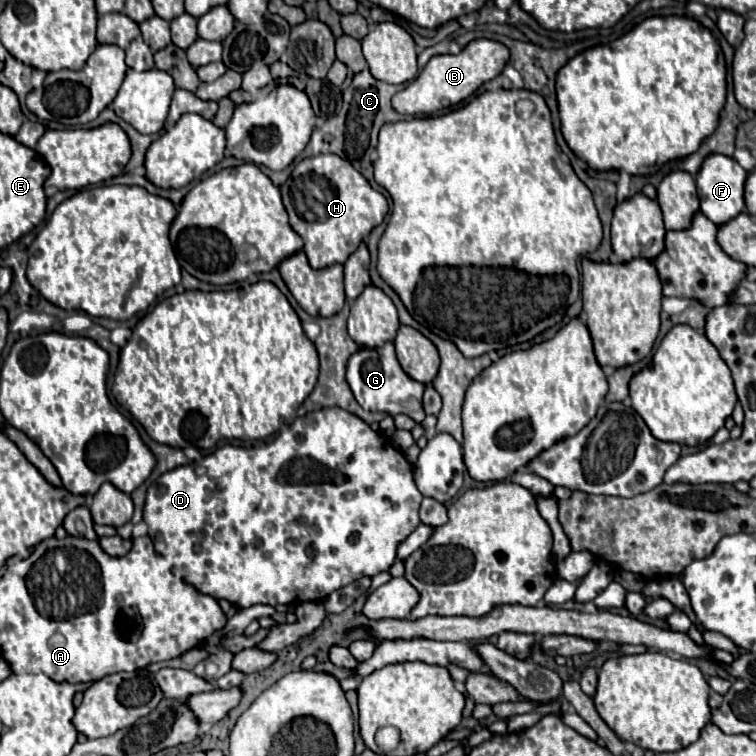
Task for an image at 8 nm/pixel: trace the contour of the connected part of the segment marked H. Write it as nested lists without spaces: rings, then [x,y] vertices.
[[[319,154],[301,160],[293,172],[291,178],[281,186],[281,196],[285,210],[289,212],[289,224],[291,228],[303,238],[305,242],[305,254],[309,258],[311,268],[325,268],[331,264],[343,264],[353,250],[357,250],[359,242],[365,234],[369,234],[377,224],[383,222],[389,206],[381,192],[373,190],[371,184],[365,180],[361,172],[357,172],[349,160],[337,156],[337,154]]]

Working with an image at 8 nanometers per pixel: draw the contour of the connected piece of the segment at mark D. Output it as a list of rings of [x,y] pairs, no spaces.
[[[331,406],[321,408],[315,412],[307,412],[305,416],[297,418],[293,424],[281,428],[277,434],[277,440],[267,440],[261,446],[253,448],[239,448],[239,446],[223,446],[217,448],[213,454],[205,456],[197,464],[179,466],[171,472],[165,472],[147,492],[145,500],[145,512],[143,520],[149,526],[149,538],[153,538],[155,550],[171,562],[173,570],[181,574],[191,586],[195,586],[199,592],[209,594],[217,600],[225,598],[241,608],[249,608],[253,604],[287,604],[293,606],[307,600],[325,600],[331,592],[339,590],[341,586],[355,582],[361,576],[375,576],[379,572],[389,570],[393,560],[397,558],[397,546],[421,524],[419,520],[419,504],[423,500],[423,494],[417,490],[413,482],[413,466],[407,462],[407,458],[391,444],[389,438],[375,432],[369,424],[365,424],[355,414]]]

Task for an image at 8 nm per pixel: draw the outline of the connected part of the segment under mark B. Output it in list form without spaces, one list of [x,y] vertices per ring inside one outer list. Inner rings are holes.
[[[475,38],[459,54],[433,56],[427,62],[427,66],[423,68],[423,72],[413,80],[413,84],[409,82],[401,92],[397,92],[393,96],[393,100],[391,100],[393,108],[401,114],[413,114],[413,116],[415,114],[421,114],[421,116],[437,114],[437,112],[441,112],[449,106],[455,106],[455,104],[463,102],[483,82],[499,76],[507,62],[509,62],[509,48],[507,46],[503,46],[495,40]]]

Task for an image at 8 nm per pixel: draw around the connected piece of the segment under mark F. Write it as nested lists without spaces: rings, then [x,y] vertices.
[[[709,154],[697,172],[697,194],[701,200],[701,212],[717,226],[735,218],[743,208],[743,186],[747,180],[747,172],[739,166],[737,160],[723,154]]]

